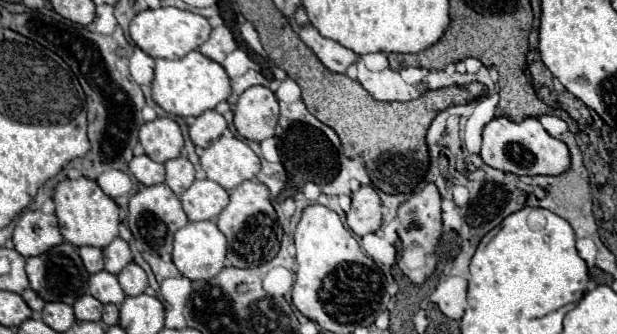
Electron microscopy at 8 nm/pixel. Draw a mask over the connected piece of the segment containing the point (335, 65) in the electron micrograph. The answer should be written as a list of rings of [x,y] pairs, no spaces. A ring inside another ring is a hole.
[[[312,24],[304,26],[302,30],[298,30],[298,34],[300,34],[302,42],[304,42],[308,48],[312,48],[312,52],[318,56],[318,60],[320,60],[330,72],[346,74],[346,70],[358,60],[358,56],[356,56],[352,50],[340,46],[338,42],[334,42],[334,40],[330,40],[330,38],[320,36],[318,30],[316,30]]]

